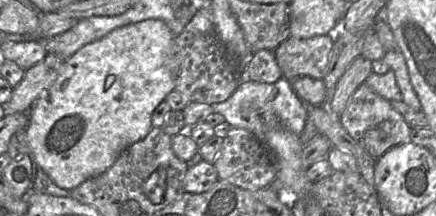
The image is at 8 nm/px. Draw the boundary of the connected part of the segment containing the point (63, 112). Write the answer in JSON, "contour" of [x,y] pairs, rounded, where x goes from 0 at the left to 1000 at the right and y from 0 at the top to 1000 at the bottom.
{"contour":[[[337,88],[266,130],[149,278],[128,370],[69,505],[57,602],[85,769],[138,870],[163,884],[200,829],[239,801],[289,685],[339,625],[351,588],[351,514],[401,407],[397,181],[378,102]]]}

